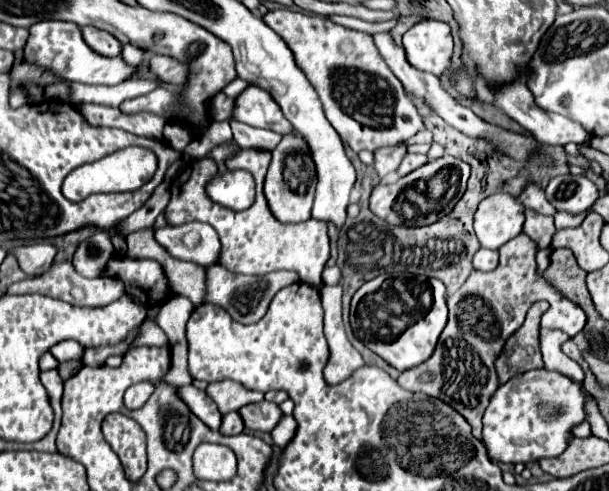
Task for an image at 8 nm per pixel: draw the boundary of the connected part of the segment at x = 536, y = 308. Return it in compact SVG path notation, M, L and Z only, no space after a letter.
M546 301L534 303L528 309L524 325L506 341L496 361L500 383L506 383L508 379L524 371L544 367L542 353L540 353L540 341L538 341L538 329L540 329L540 317L546 309L548 309Z

